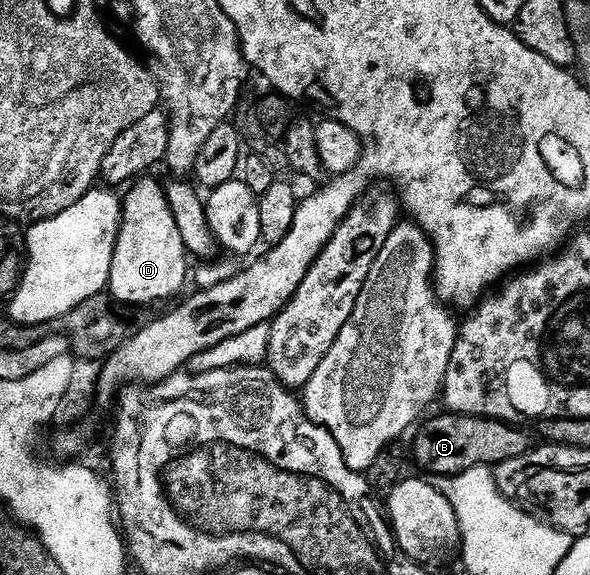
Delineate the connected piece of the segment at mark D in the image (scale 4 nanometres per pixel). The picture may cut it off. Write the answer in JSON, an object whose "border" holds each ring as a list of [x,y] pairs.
{"border":[[[146,176],[135,181],[126,192],[126,198],[124,194],[121,199],[122,226],[118,229],[112,256],[108,293],[126,308],[150,308],[146,306],[153,302],[177,299],[186,282],[188,255],[184,240],[180,240],[180,228],[176,228],[163,183],[158,183],[154,176]]]}

